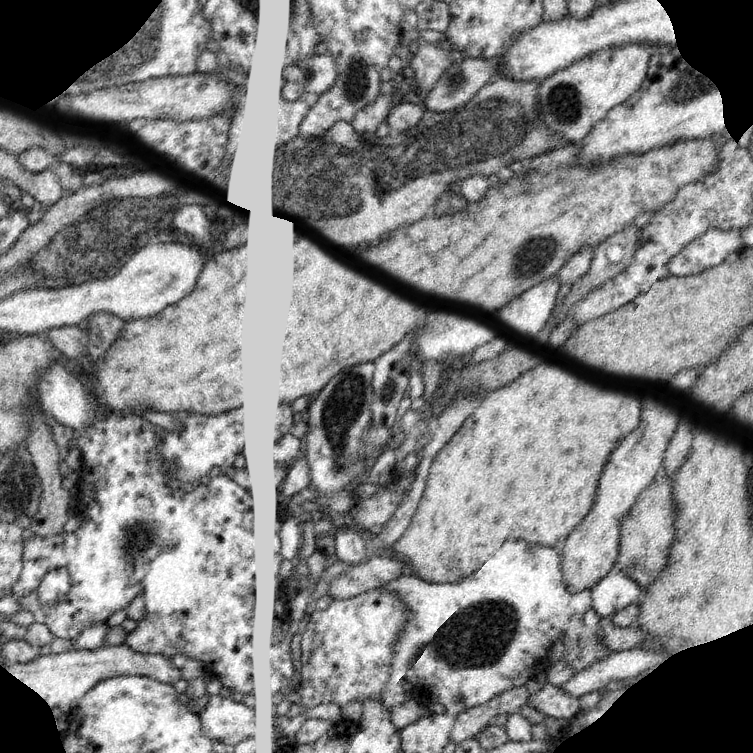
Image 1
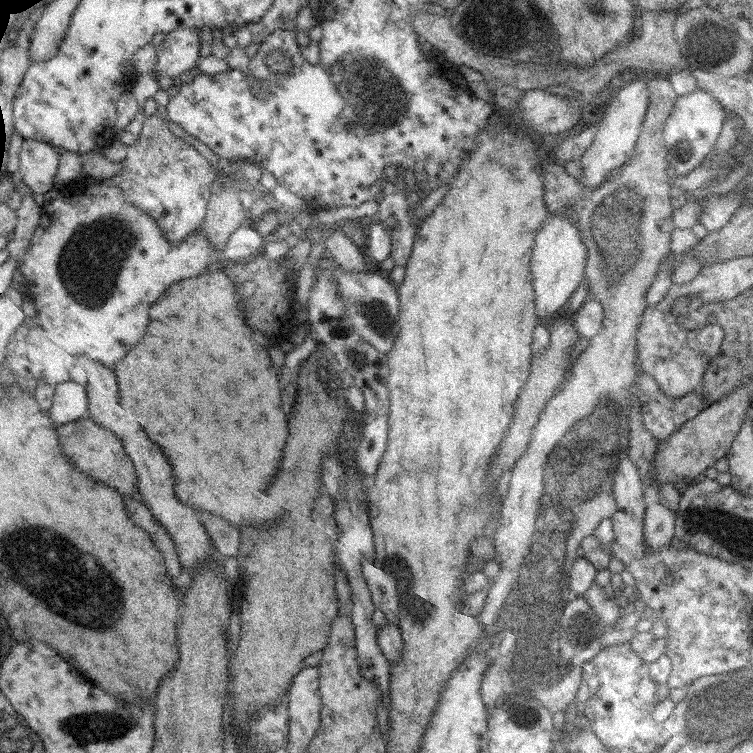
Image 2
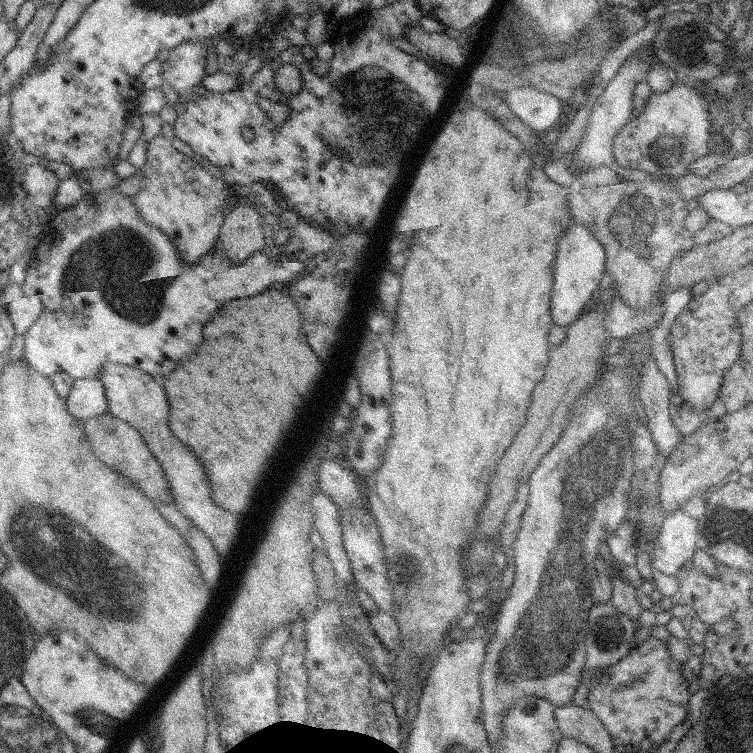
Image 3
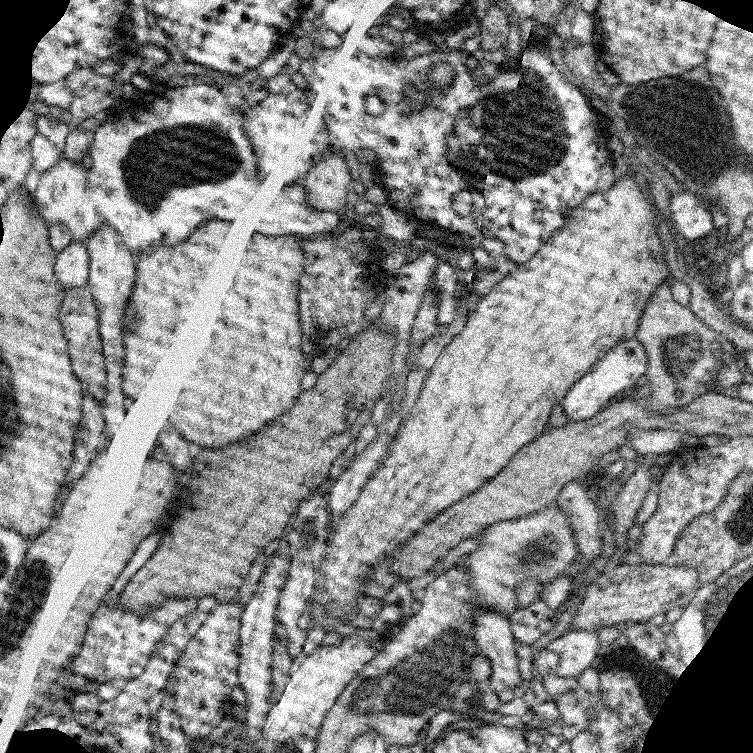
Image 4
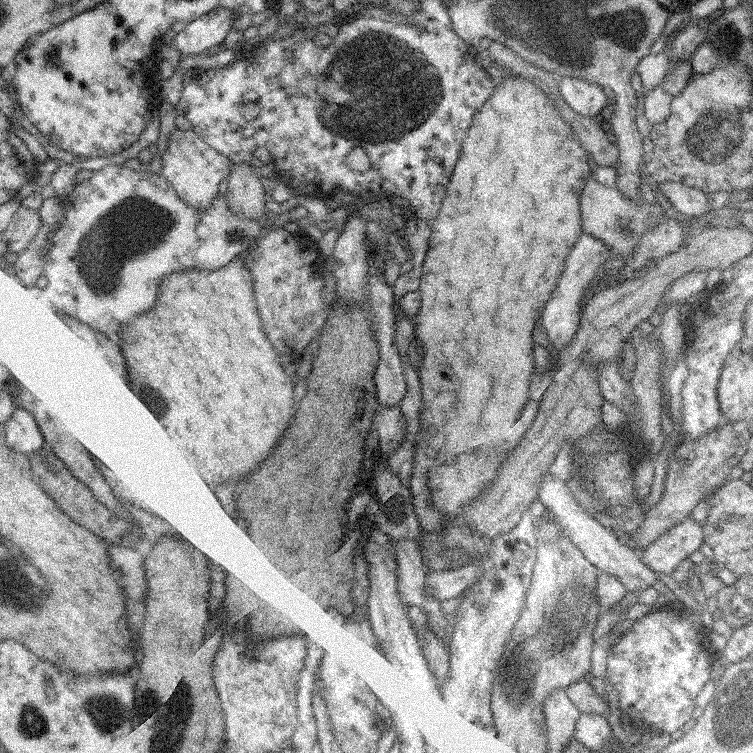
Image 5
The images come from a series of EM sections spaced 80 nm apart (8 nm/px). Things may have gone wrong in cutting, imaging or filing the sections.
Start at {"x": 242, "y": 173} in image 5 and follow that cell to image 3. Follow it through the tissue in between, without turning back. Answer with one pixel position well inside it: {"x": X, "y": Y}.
{"x": 243, "y": 235}

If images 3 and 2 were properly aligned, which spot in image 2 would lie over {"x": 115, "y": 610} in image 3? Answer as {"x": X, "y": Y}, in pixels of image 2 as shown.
{"x": 90, "y": 612}

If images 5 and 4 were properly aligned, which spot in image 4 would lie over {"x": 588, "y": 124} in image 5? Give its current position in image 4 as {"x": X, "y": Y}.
{"x": 688, "y": 243}

